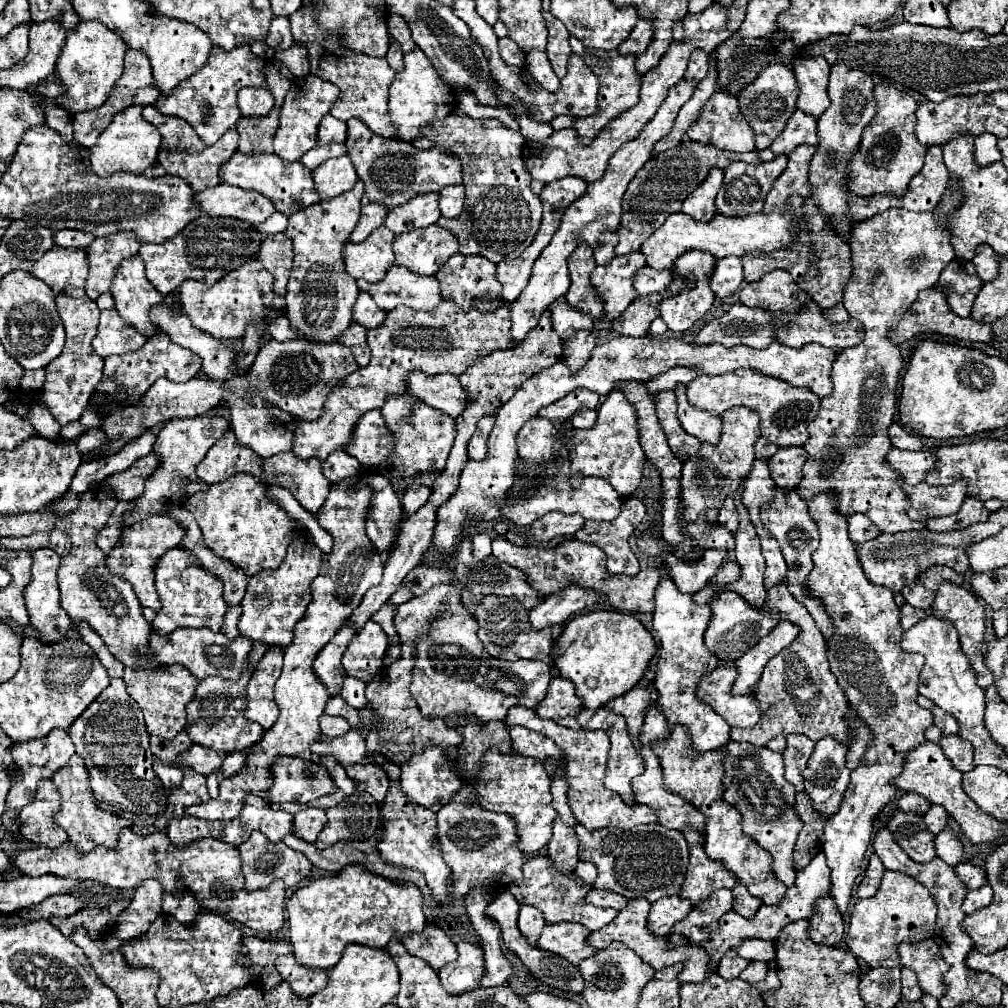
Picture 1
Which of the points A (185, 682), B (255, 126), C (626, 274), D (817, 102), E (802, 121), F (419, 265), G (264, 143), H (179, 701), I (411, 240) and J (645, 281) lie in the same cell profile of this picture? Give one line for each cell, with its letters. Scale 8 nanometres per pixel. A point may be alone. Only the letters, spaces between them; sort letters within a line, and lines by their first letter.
A H
B G
C
D
E
F I
J

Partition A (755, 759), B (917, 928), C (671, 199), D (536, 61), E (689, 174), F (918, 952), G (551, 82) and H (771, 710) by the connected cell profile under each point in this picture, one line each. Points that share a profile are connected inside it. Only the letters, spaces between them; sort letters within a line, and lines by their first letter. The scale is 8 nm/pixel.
A
B
C E
D G
F
H

